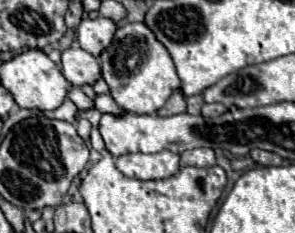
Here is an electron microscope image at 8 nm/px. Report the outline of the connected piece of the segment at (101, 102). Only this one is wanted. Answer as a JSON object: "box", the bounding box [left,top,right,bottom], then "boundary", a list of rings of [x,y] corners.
{"box":[94,94,122,114],"boundary":[[[96,94],[94,106],[96,106],[100,112],[108,112],[108,114],[120,114],[120,112],[122,112],[122,110],[116,106],[114,98],[108,96],[108,94]]]}

